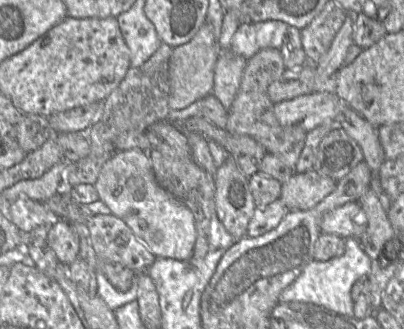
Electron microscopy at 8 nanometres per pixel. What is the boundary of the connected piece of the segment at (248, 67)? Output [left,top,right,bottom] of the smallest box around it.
[225,48,307,167]

